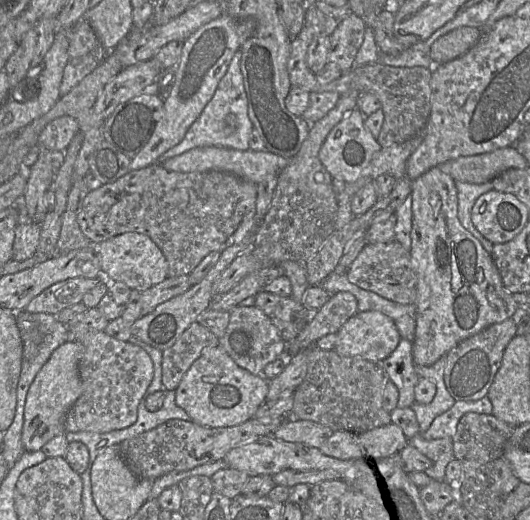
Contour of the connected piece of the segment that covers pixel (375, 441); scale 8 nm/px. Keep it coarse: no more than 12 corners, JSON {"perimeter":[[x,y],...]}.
{"perimeter":[[391,422],[336,431],[319,450],[339,460],[388,461],[408,444]]}

